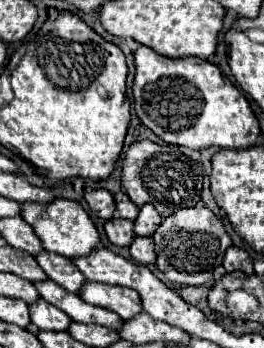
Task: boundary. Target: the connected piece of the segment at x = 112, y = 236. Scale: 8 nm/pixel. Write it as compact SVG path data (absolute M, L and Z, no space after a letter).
M111 218L105 222L105 232L111 244L117 246L129 246L135 238L133 234L133 222L131 220L123 220L123 218Z

